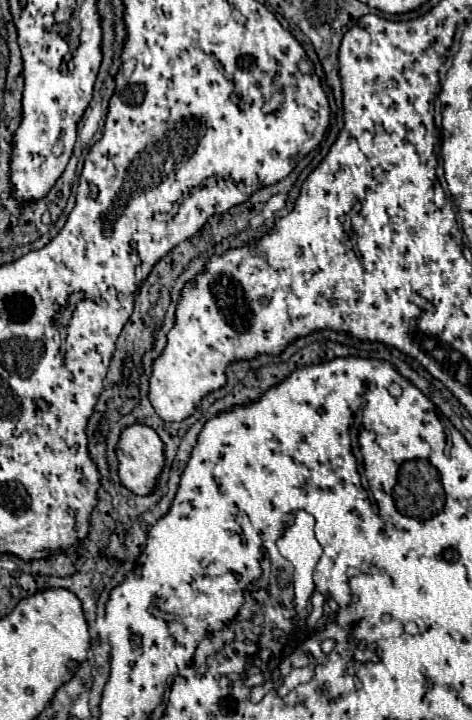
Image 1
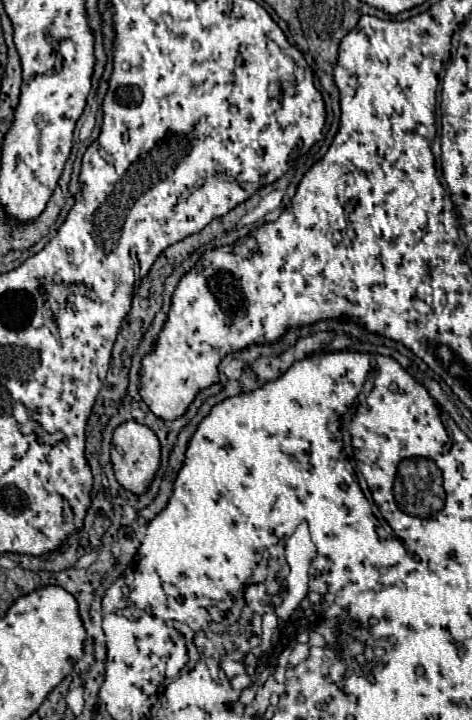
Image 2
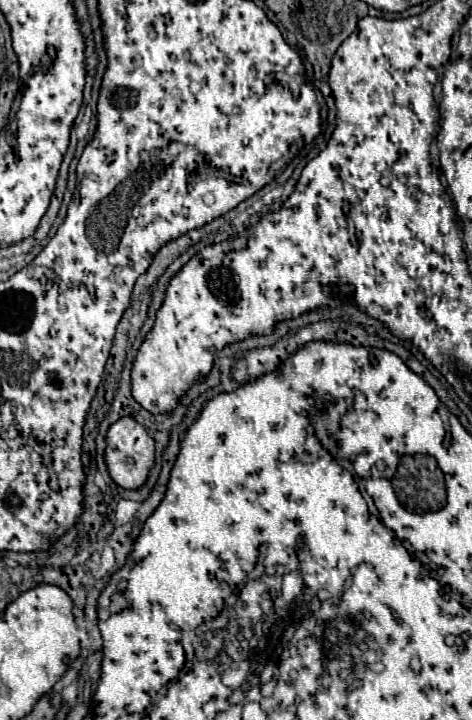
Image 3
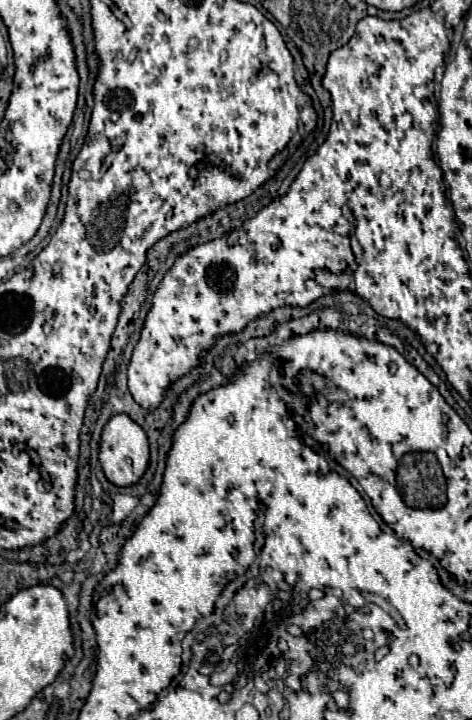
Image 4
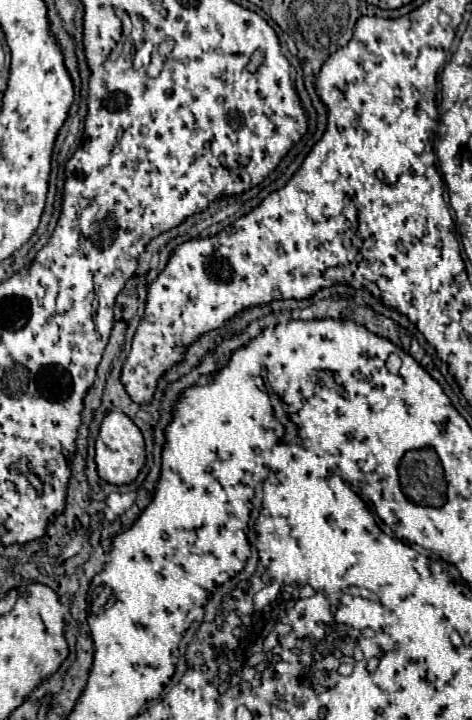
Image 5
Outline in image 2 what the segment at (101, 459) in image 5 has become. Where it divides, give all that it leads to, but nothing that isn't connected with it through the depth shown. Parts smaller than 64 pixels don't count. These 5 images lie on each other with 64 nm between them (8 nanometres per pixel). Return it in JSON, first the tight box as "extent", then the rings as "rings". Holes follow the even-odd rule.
{"extent":[110,420,160,494],"rings":[[[134,420],[124,422],[114,432],[110,454],[112,454],[112,464],[114,464],[116,480],[126,490],[130,490],[134,494],[144,494],[148,490],[150,482],[154,480],[156,470],[160,468],[160,442],[158,442],[156,434],[148,426],[138,424]]]}

